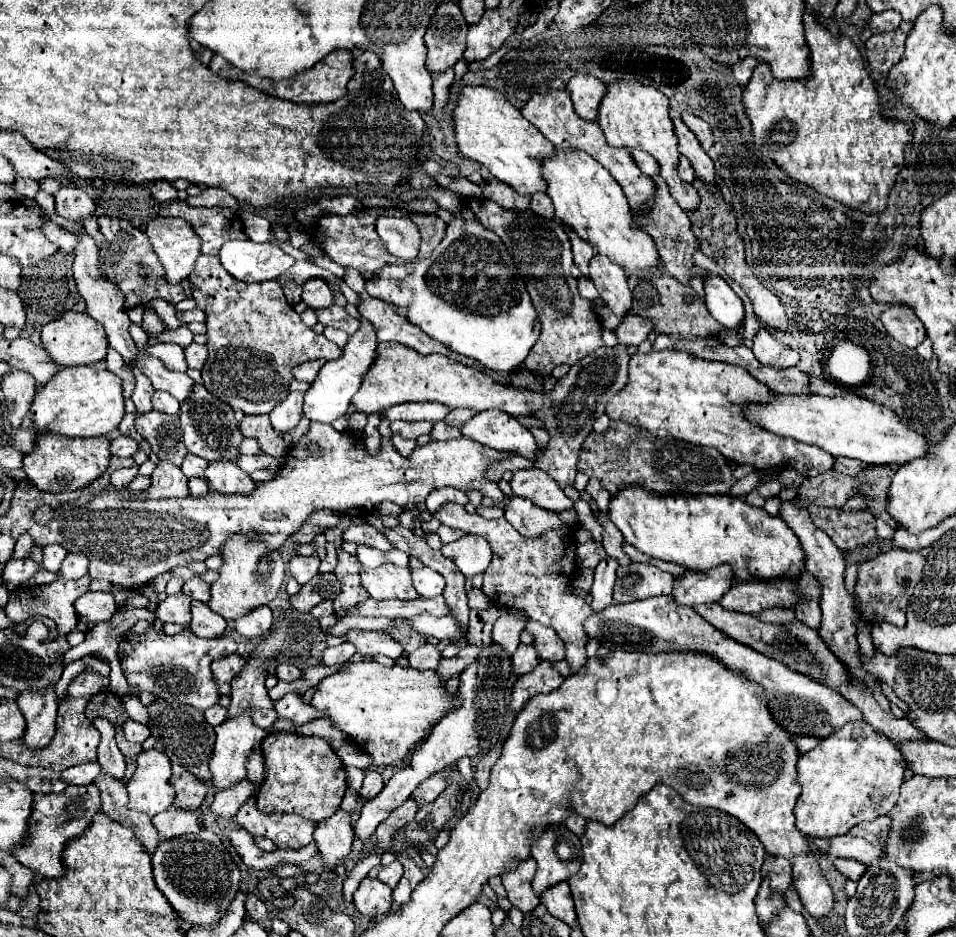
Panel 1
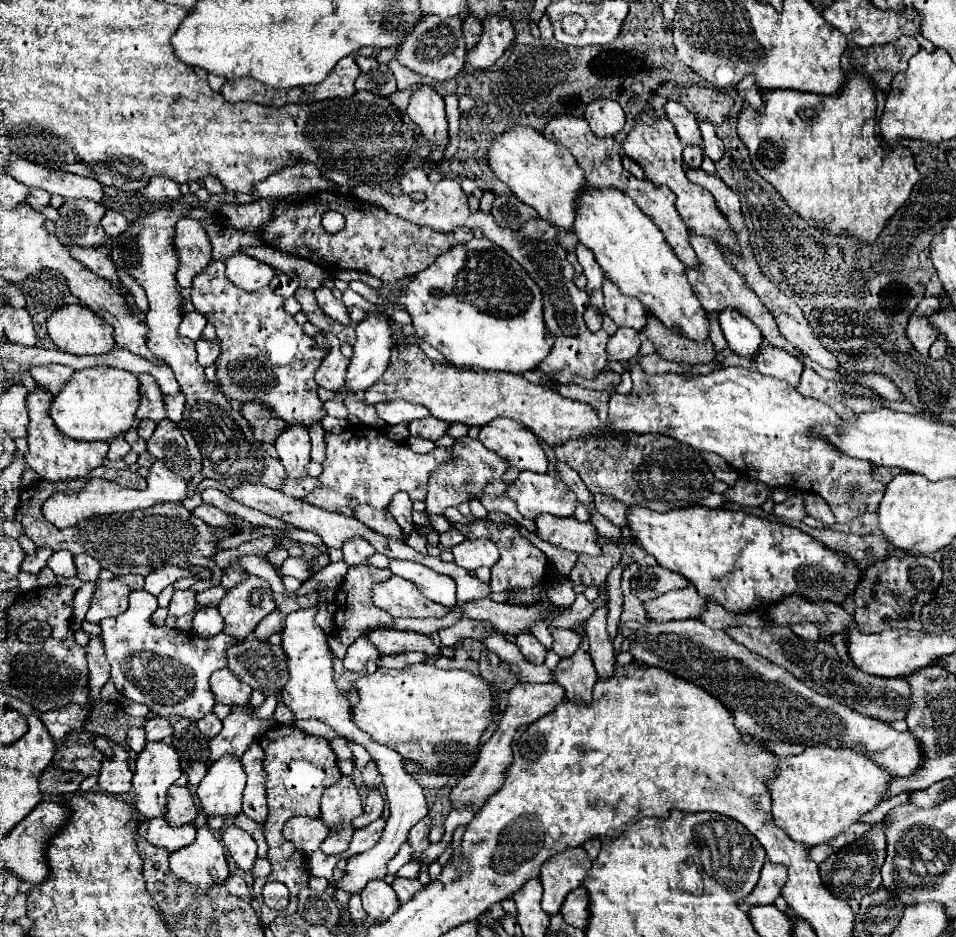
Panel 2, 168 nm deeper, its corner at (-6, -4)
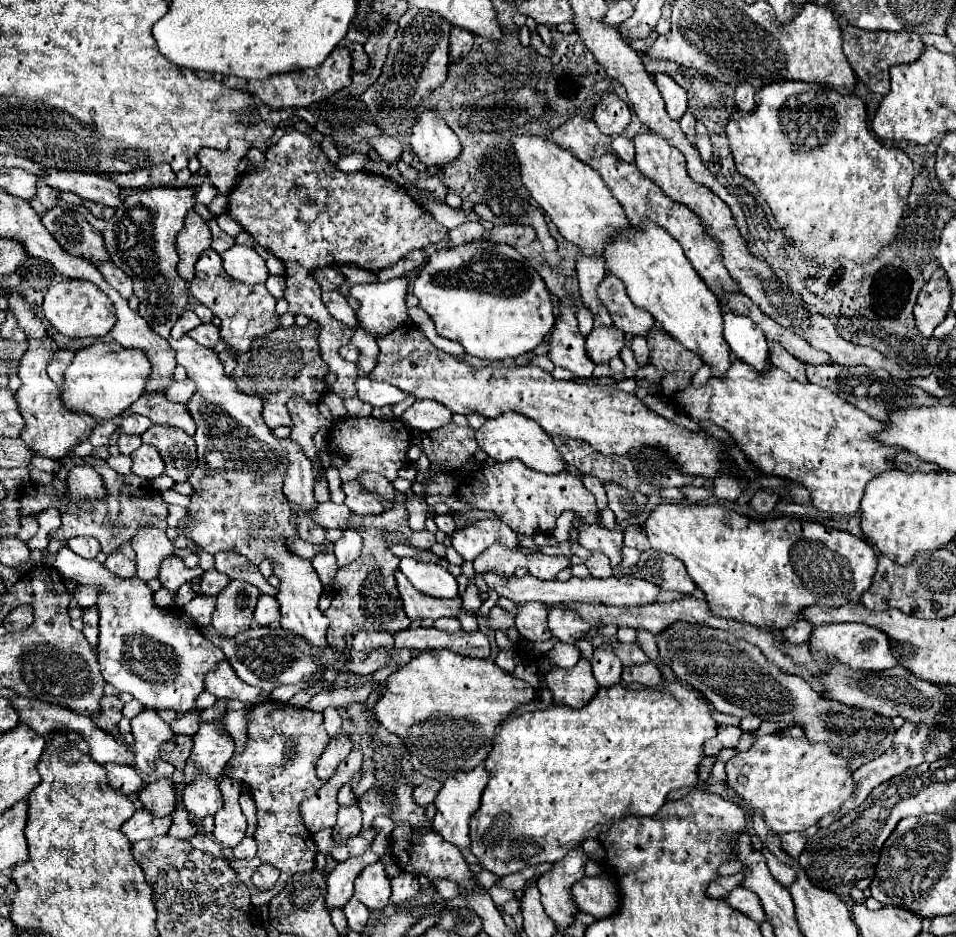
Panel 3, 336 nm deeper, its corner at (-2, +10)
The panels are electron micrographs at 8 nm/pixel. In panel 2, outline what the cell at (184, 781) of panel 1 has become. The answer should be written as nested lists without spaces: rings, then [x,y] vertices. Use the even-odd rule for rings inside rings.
[[[172,786],[168,796],[166,796],[166,822],[170,826],[184,826],[184,824],[192,824],[192,820],[196,818],[196,804],[194,798],[190,796],[186,786]]]

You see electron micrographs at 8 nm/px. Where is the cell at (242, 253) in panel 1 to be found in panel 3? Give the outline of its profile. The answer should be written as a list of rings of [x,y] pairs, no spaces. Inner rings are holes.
[[[234,244],[232,248],[228,248],[226,252],[220,254],[224,260],[224,270],[228,276],[232,276],[238,282],[246,282],[246,284],[258,284],[258,282],[266,282],[268,278],[268,268],[264,258],[254,252],[250,246],[242,246],[242,244]]]

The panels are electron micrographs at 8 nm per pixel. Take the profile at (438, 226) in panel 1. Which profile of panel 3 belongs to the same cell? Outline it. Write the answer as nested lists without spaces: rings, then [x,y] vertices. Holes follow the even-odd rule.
[[[284,132],[284,136],[278,140],[278,144],[270,146],[266,152],[266,164],[262,168],[250,168],[246,170],[234,190],[230,192],[228,210],[230,216],[240,222],[240,226],[254,236],[254,240],[270,250],[274,256],[278,256],[286,264],[286,290],[284,298],[288,300],[288,310],[294,314],[304,314],[310,320],[316,320],[320,324],[320,352],[322,360],[330,366],[330,372],[336,374],[336,383],[332,391],[340,398],[354,398],[356,394],[356,378],[358,378],[358,366],[350,364],[340,358],[338,348],[348,344],[354,336],[356,328],[350,328],[338,320],[332,318],[332,314],[322,304],[322,290],[318,282],[312,278],[312,270],[322,266],[340,266],[340,264],[352,264],[360,266],[370,272],[378,272],[382,268],[394,266],[398,260],[406,258],[414,250],[424,250],[430,246],[436,246],[448,230],[444,226],[438,226],[434,218],[416,204],[406,190],[402,190],[398,184],[380,178],[376,174],[366,172],[340,172],[320,150],[318,144],[314,144],[306,134],[302,132]]]

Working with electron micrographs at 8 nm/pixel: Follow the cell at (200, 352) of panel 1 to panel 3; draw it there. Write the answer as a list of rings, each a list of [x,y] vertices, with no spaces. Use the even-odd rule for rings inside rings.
[[[200,324],[196,326],[194,330],[188,332],[188,336],[192,340],[196,340],[200,346],[206,346],[206,348],[214,348],[218,342],[220,342],[220,334],[218,334],[218,326],[214,324]]]

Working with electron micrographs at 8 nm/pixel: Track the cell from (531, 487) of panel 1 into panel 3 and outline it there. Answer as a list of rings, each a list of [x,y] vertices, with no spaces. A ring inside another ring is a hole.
[[[518,460],[482,466],[460,486],[458,498],[468,502],[472,508],[496,512],[512,530],[532,536],[552,532],[556,518],[564,510],[572,510],[584,522],[598,522],[594,498],[590,496],[590,492],[586,492],[580,478],[576,478],[568,470],[562,470],[562,474],[542,474],[538,470],[522,466],[522,462]]]

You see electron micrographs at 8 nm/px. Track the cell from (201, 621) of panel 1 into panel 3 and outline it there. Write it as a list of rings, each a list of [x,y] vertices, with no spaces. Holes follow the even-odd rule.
[[[198,594],[184,606],[184,612],[190,614],[190,618],[194,618],[194,622],[198,626],[210,626],[214,606],[216,606],[216,598],[214,596]]]

